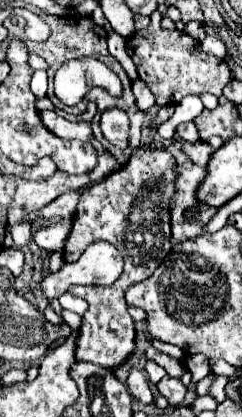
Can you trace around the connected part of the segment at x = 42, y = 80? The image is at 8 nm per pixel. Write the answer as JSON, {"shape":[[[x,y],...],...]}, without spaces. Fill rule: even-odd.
{"shape":[[[34,71],[32,81],[30,81],[30,89],[32,89],[32,93],[38,99],[46,97],[46,89],[48,89],[48,75],[46,75],[46,71]]]}

